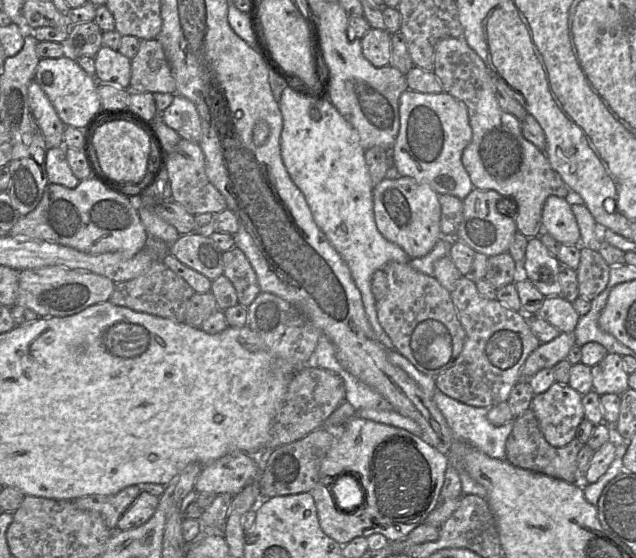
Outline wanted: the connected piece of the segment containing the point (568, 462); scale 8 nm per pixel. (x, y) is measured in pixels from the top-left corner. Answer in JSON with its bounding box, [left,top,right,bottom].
[505,408,595,484]

